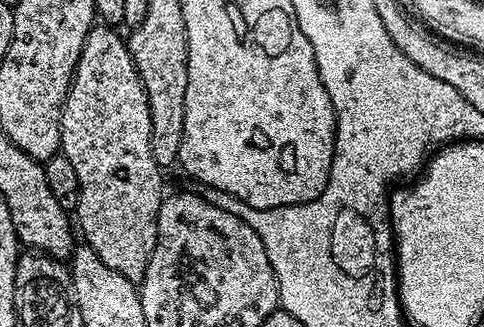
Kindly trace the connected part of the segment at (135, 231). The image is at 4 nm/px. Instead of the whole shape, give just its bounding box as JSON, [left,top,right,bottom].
[61,26,165,282]

